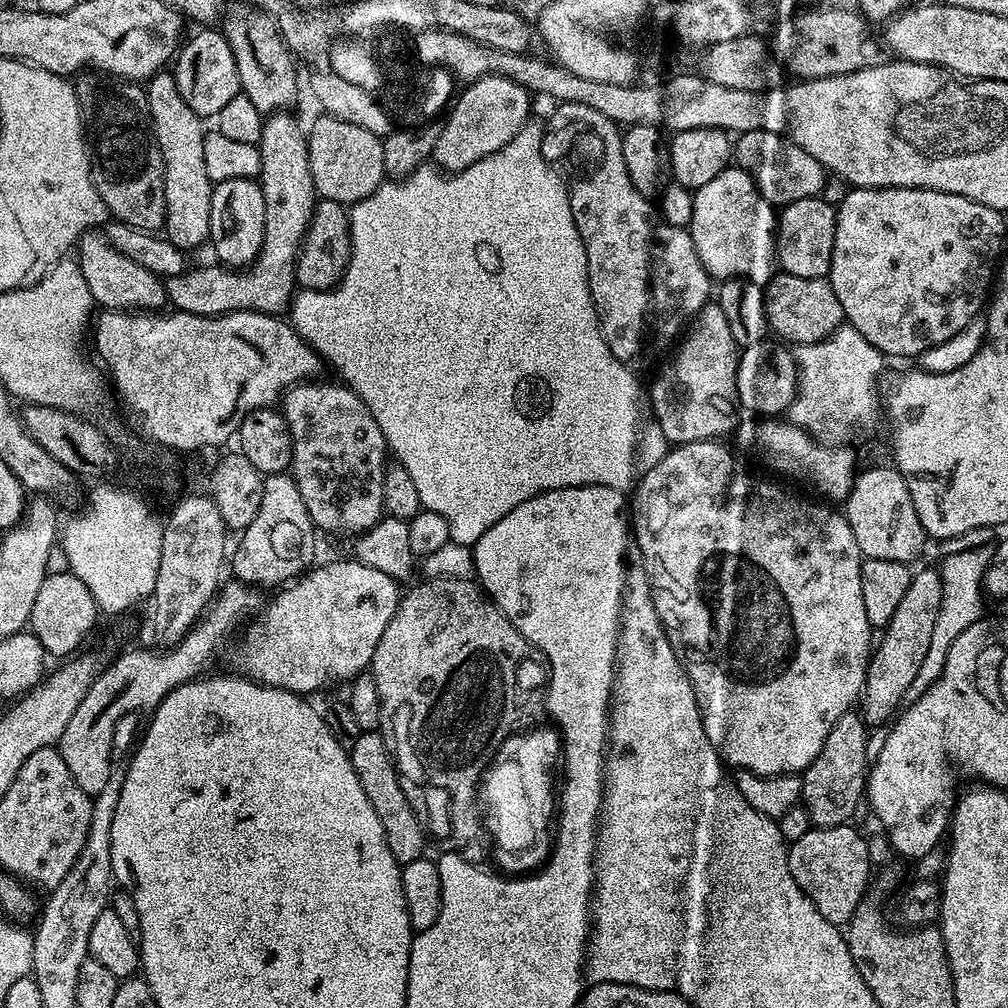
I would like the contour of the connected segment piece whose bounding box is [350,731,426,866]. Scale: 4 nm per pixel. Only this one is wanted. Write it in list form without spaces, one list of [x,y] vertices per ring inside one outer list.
[[[379,731],[361,732],[360,737],[358,738],[358,742],[354,742],[354,746],[352,747],[352,749],[350,749],[350,755],[352,758],[352,765],[354,766],[354,774],[358,774],[358,782],[362,782],[362,790],[366,790],[366,798],[370,798],[370,806],[374,806],[374,814],[378,814],[378,822],[382,822],[382,830],[386,834],[386,846],[390,846],[390,854],[394,854],[394,858],[401,864],[401,866],[409,864],[410,862],[414,862],[416,859],[418,859],[418,857],[425,855],[425,852],[426,852],[426,849],[424,849],[424,836],[426,837],[425,825],[422,823],[421,817],[418,815],[418,812],[417,812],[418,817],[416,817],[416,812],[414,809],[412,809],[412,804],[410,801],[408,801],[407,794],[404,793],[403,786],[405,787],[405,785],[402,783],[402,777],[401,777],[400,773],[396,771],[396,761],[392,755],[392,749],[391,749],[390,745],[388,745],[388,743],[386,741],[384,741],[383,735],[381,735],[381,733]]]

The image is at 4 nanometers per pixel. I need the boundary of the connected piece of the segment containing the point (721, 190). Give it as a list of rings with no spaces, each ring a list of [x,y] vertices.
[[[730,166],[706,182],[706,186],[695,189],[694,192],[694,218],[690,225],[694,250],[698,250],[698,258],[702,266],[708,271],[713,281],[726,280],[752,280],[755,284],[764,286],[772,279],[778,268],[776,258],[776,222],[777,209],[756,188],[756,184],[750,178],[748,172],[744,172],[739,166]]]

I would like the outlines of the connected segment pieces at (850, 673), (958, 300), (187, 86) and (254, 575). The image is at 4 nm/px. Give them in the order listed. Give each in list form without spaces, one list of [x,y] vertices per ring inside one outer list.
[[[699,440],[698,442],[690,442],[689,444],[677,444],[662,458],[662,462],[658,462],[658,466],[654,466],[654,470],[640,479],[639,484],[634,489],[634,495],[630,500],[630,523],[632,531],[636,537],[636,545],[640,547],[640,553],[644,559],[644,569],[648,575],[648,584],[652,587],[652,601],[656,607],[656,613],[660,619],[660,624],[664,627],[664,633],[668,635],[668,641],[672,643],[672,648],[676,651],[676,655],[680,657],[685,672],[688,673],[690,682],[696,691],[696,701],[700,707],[700,717],[704,723],[706,730],[706,738],[710,738],[710,742],[720,753],[721,757],[729,765],[733,764],[733,769],[739,770],[745,768],[754,774],[762,774],[763,776],[790,776],[793,774],[802,774],[810,766],[810,762],[814,762],[814,758],[818,758],[818,754],[822,750],[822,746],[826,743],[826,734],[830,734],[830,730],[834,730],[834,722],[838,722],[838,718],[842,718],[842,714],[853,711],[852,704],[861,699],[864,690],[864,679],[868,677],[868,661],[872,659],[874,651],[874,629],[870,618],[866,618],[866,605],[862,602],[862,574],[860,573],[860,565],[862,557],[860,555],[860,547],[858,542],[854,542],[854,534],[848,525],[848,517],[843,511],[834,509],[824,502],[817,502],[815,499],[803,500],[800,496],[795,496],[792,492],[787,492],[784,488],[779,488],[776,484],[767,484],[764,480],[755,480],[754,477],[748,476],[748,472],[732,457],[732,452],[728,448],[723,448],[723,443],[716,440]]]
[[[852,188],[845,191],[844,199],[836,208],[832,265],[826,277],[834,294],[838,294],[838,302],[842,302],[845,321],[854,330],[858,330],[858,334],[862,334],[862,338],[866,338],[866,342],[870,342],[870,346],[874,346],[888,358],[892,358],[892,356],[918,358],[923,352],[930,350],[930,346],[938,346],[938,342],[946,342],[946,338],[954,338],[954,334],[958,334],[958,330],[962,330],[969,322],[981,315],[982,309],[989,299],[990,289],[994,284],[994,273],[997,271],[998,261],[1001,259],[1001,257],[999,258],[1000,251],[1004,248],[1004,219],[1005,217],[996,209],[982,206],[970,198],[962,198],[962,194],[946,194],[925,188]]]
[[[200,30],[197,36],[192,36],[183,41],[182,47],[177,51],[174,57],[174,75],[178,82],[178,94],[182,94],[182,98],[186,98],[186,106],[190,106],[190,110],[194,110],[194,114],[198,114],[201,118],[214,118],[222,110],[222,106],[226,106],[226,102],[230,102],[230,98],[241,95],[240,79],[238,78],[238,62],[234,62],[234,54],[228,45],[228,39],[223,31],[208,32],[212,30]]]
[[[265,475],[258,518],[254,518],[254,522],[250,522],[250,526],[239,533],[236,553],[230,556],[231,575],[260,590],[287,585],[313,567],[316,536],[318,529],[312,523],[306,502],[302,502],[302,494],[298,494],[298,486],[292,481],[291,475]]]

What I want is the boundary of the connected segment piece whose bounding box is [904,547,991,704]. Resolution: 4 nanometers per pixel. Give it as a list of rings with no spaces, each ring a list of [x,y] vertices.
[[[981,547],[943,557],[940,564],[940,577],[943,580],[941,609],[938,612],[937,624],[933,627],[929,653],[925,655],[921,669],[914,676],[914,681],[910,682],[909,689],[906,690],[905,703],[909,704],[916,701],[938,680],[942,674],[942,668],[946,664],[946,657],[949,654],[950,646],[953,645],[953,640],[958,638],[958,635],[962,634],[962,631],[966,630],[968,625],[972,625],[983,617],[983,582],[990,556],[991,549]]]

